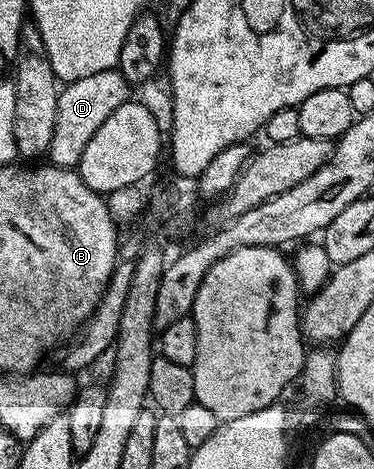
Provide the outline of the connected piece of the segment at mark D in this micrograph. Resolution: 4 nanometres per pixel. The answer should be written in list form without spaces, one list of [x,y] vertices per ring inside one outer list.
[[[117,68],[95,72],[94,75],[81,74],[65,84],[59,95],[54,134],[46,154],[49,162],[64,169],[77,168],[82,152],[86,151],[86,146],[94,137],[94,132],[98,131],[102,123],[122,103],[131,98],[130,92],[132,86]]]

